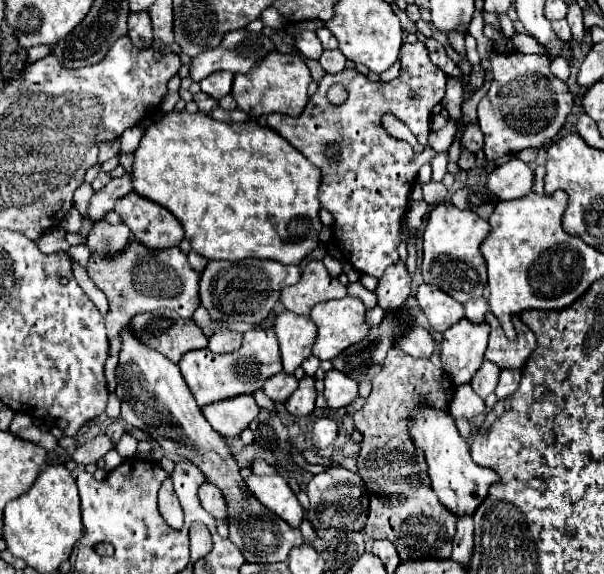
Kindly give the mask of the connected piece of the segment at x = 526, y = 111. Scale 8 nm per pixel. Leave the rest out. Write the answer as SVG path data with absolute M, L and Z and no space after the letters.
M519 51L491 53L493 81L487 95L477 105L477 121L485 133L485 157L499 159L527 147L541 147L553 141L573 109L573 93L557 79L545 55L525 55Z

